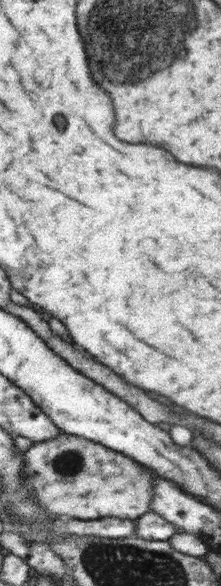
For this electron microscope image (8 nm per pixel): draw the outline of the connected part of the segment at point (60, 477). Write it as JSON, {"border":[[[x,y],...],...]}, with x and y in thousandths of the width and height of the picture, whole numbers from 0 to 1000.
{"border":[[[290,739],[204,754],[149,756],[104,773],[127,788],[127,829],[145,829],[186,863],[258,882],[385,889],[466,884],[611,887],[679,874],[688,805],[471,758]]]}

